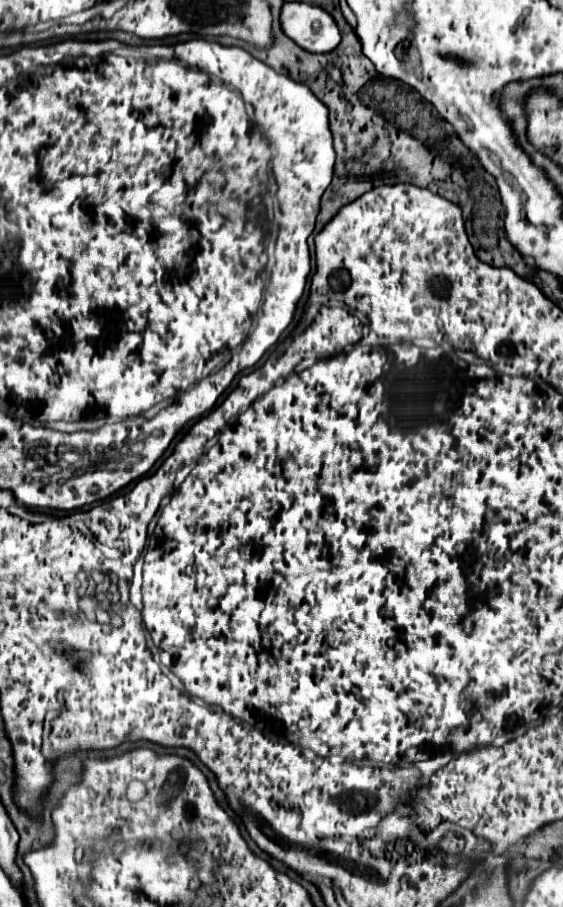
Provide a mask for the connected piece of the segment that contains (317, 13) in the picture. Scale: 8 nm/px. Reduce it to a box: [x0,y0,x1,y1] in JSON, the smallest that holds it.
[280,2,340,52]

